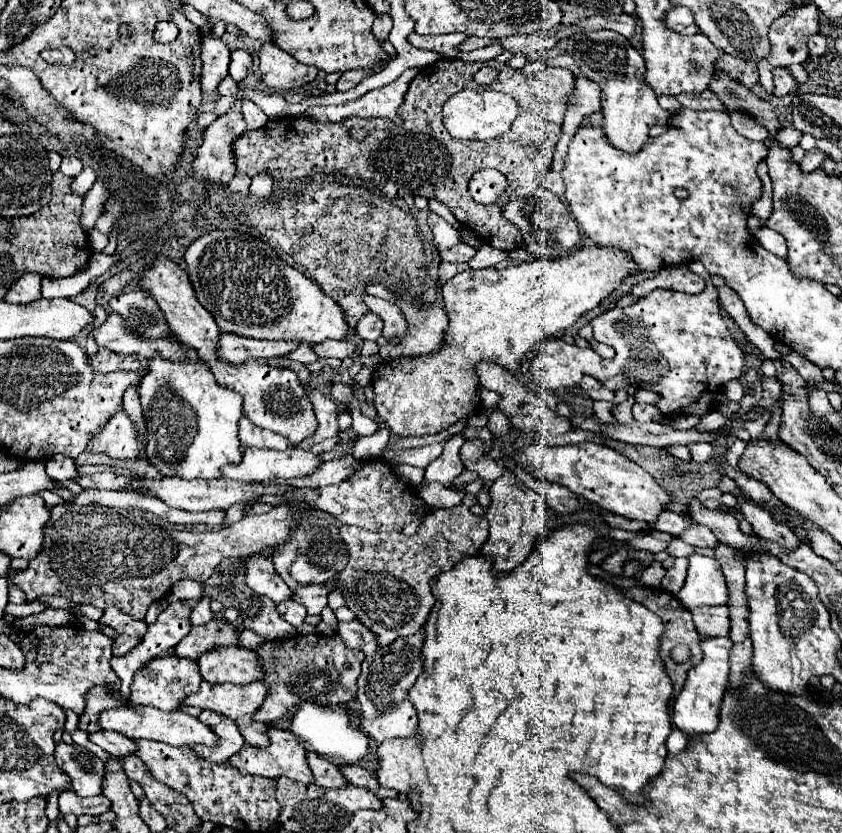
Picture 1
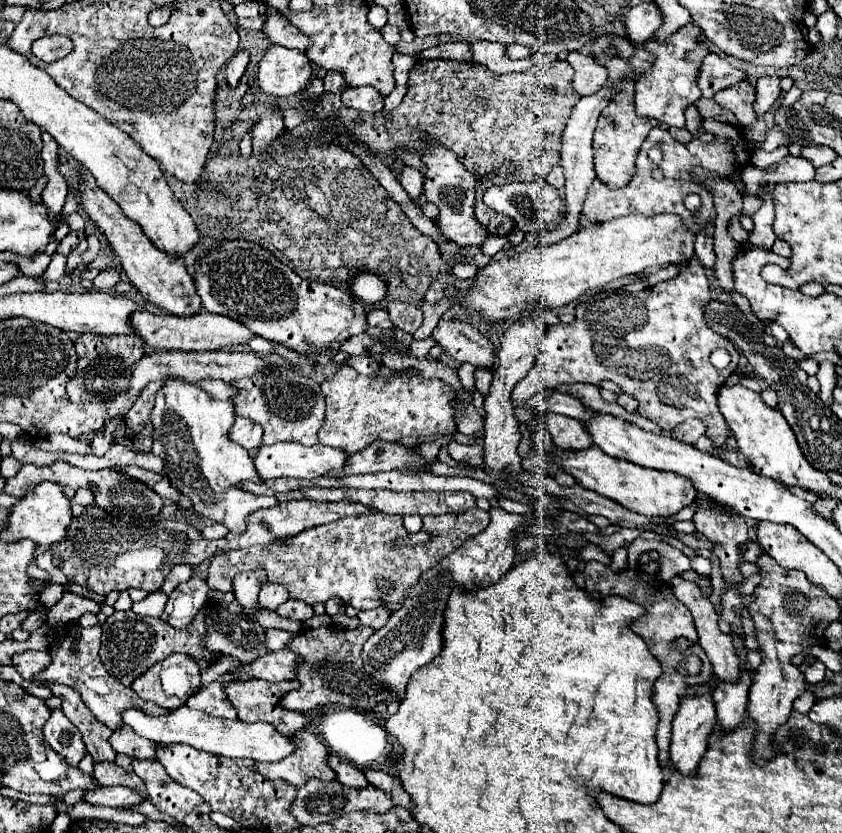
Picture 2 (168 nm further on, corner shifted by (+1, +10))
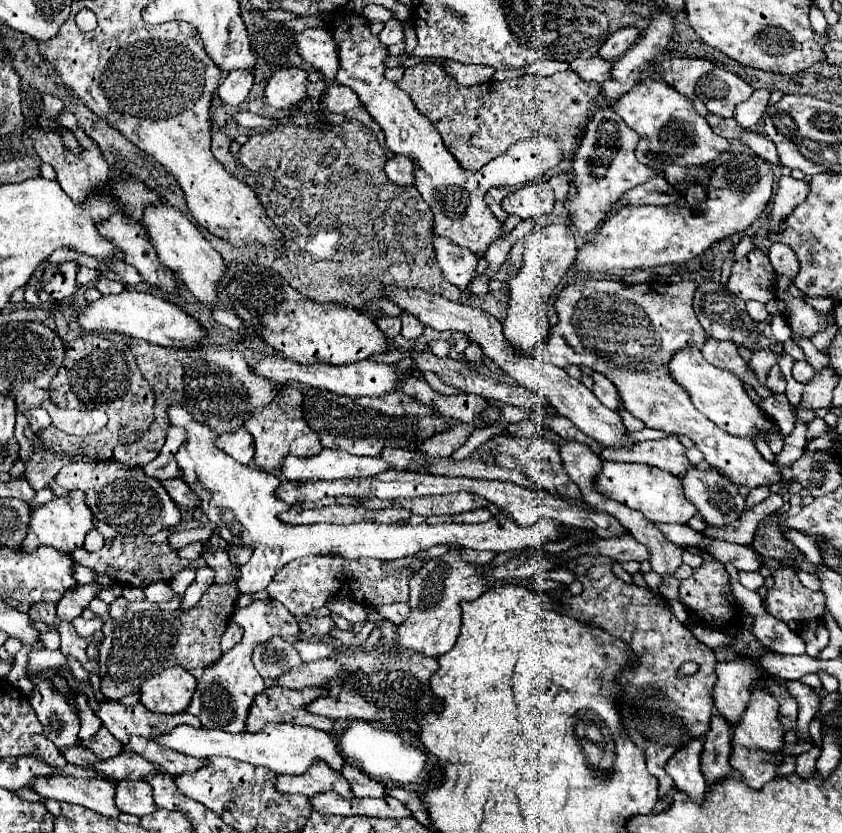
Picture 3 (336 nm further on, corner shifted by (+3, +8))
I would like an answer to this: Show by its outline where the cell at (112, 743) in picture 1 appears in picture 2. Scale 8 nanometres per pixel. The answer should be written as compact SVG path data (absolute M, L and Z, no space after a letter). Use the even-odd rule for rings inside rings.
M123 725L117 731L113 731L109 743L111 743L111 747L117 753L123 753L123 755L133 757L133 759L141 759L141 761L143 759L149 759L149 761L155 761L157 759L157 743L139 737L127 725Z

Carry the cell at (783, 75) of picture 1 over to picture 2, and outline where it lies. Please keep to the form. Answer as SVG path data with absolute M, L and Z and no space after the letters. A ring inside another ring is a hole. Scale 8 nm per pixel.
M761 77L761 79L757 79L757 99L755 99L755 103L753 103L753 109L755 109L755 113L761 117L761 115L765 115L777 101L779 101L779 97L781 97L781 89L779 89L779 83L781 83L781 79L779 77Z

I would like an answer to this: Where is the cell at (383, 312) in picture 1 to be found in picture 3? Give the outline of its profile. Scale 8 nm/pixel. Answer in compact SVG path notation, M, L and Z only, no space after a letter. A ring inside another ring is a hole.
M401 313L399 319L401 319L401 323L403 323L401 335L403 335L405 339L417 339L417 337L425 331L423 323L419 323L419 319L415 319L415 317L411 317L411 315L403 315L403 313Z

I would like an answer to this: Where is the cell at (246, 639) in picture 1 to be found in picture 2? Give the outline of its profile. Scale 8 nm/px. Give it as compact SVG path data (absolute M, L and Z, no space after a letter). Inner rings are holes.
M267 629L265 645L269 645L269 649L271 649L271 651L277 651L277 649L285 649L293 639L295 639L295 635L293 635L293 633L277 631L277 629Z

